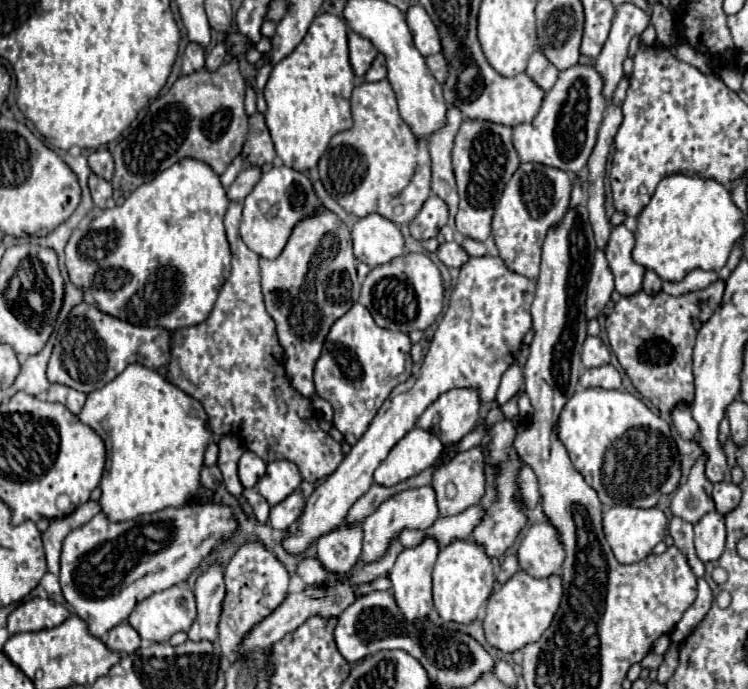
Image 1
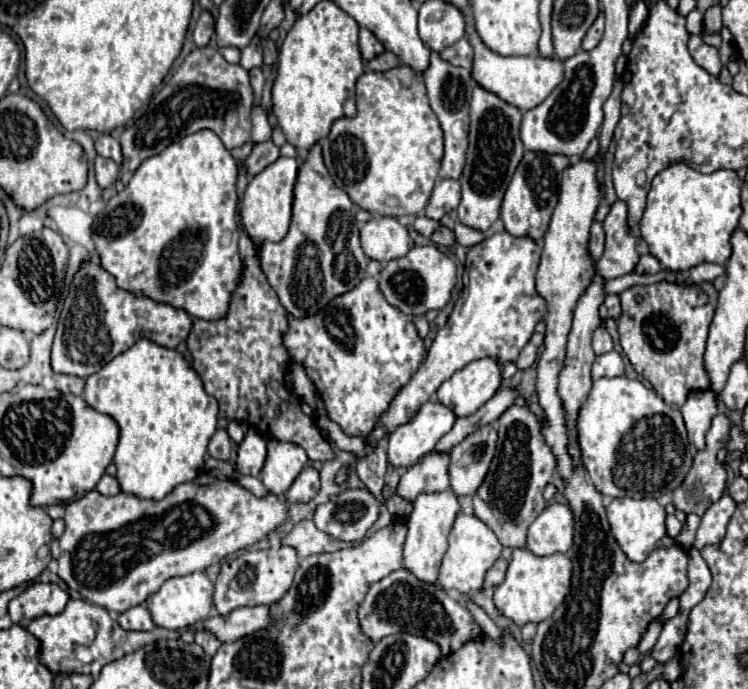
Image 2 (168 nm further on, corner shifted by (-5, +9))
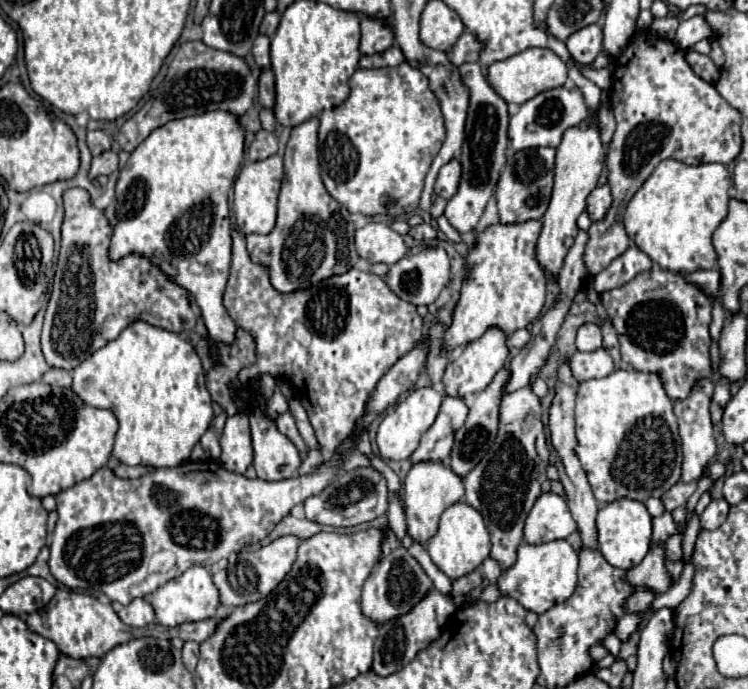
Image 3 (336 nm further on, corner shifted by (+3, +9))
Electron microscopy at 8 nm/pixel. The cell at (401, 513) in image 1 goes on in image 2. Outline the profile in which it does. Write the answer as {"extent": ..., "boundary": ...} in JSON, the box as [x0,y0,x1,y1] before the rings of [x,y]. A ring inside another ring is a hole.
{"extent":[396,453,450,501],"boundary":[[[426,453],[402,473],[396,493],[408,501],[414,501],[414,495],[418,495],[418,491],[444,491],[446,487],[450,487],[448,463],[450,453]]]}

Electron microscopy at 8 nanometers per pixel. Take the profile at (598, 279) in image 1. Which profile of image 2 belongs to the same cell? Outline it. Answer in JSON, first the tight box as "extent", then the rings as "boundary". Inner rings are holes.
{"extent":[558,277,604,459],"boundary":[[[594,277],[594,283],[588,287],[588,291],[580,297],[576,311],[574,311],[574,321],[572,321],[572,329],[568,333],[568,343],[566,343],[566,357],[562,361],[562,369],[558,375],[558,397],[562,399],[562,409],[564,409],[564,425],[568,429],[568,455],[574,459],[580,459],[580,447],[578,447],[578,415],[582,405],[586,403],[586,397],[592,389],[592,377],[590,377],[590,367],[594,363],[594,351],[592,351],[592,333],[594,329],[600,325],[600,315],[598,315],[598,307],[604,301],[604,281]]]}

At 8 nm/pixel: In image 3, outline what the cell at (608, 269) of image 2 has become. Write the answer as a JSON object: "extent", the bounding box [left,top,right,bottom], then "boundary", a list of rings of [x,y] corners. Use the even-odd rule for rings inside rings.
{"extent":[588,185,612,221],"boundary":[[[602,185],[602,187],[596,187],[590,197],[588,197],[588,215],[592,221],[602,221],[606,217],[606,211],[610,209],[610,203],[612,203],[612,193],[610,193],[610,187],[608,185]]]}

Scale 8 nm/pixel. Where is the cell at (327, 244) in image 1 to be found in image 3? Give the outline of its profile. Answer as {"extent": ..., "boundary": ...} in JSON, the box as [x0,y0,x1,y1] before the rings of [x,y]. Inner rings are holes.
{"extent":[246,119,358,295],"boundary":[[[310,119],[292,129],[284,153],[284,179],[278,201],[276,227],[268,235],[246,235],[250,259],[268,267],[270,283],[276,291],[288,295],[310,289],[322,279],[342,275],[358,263],[354,249],[354,225],[350,213],[344,211],[326,191],[318,163],[318,119]]]}

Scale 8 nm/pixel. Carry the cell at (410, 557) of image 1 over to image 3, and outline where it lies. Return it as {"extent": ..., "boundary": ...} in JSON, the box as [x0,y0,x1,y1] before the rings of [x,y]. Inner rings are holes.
{"extent":[402,463,464,545],"boundary":[[[438,463],[412,465],[404,483],[404,491],[406,493],[402,497],[402,503],[404,503],[404,513],[406,513],[408,535],[412,537],[414,543],[420,543],[420,545],[426,545],[438,533],[438,521],[440,521],[442,511],[464,497],[462,479],[456,477],[450,471],[450,467],[438,465]]]}

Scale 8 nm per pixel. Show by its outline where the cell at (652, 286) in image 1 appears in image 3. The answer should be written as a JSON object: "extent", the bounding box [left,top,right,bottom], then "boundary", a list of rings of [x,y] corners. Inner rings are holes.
{"extent":[594,245,652,293],"boundary":[[[632,245],[594,277],[594,289],[598,293],[616,289],[616,287],[628,283],[630,279],[634,279],[636,275],[640,275],[642,271],[650,271],[650,267],[652,267],[650,257]]]}

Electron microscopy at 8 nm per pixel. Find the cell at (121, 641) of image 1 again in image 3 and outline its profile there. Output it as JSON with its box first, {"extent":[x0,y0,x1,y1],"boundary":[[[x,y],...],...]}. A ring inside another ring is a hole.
{"extent":[118,599,154,627],"boundary":[[[134,599],[118,611],[118,617],[130,627],[146,627],[154,623],[154,609],[146,599]]]}

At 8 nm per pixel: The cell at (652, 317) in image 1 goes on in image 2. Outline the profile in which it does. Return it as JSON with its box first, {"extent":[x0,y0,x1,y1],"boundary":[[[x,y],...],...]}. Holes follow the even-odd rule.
{"extent":[616,281,718,407],"boundary":[[[658,281],[652,285],[634,285],[618,297],[622,303],[622,315],[616,323],[622,349],[636,373],[646,377],[666,403],[680,407],[688,393],[710,387],[710,377],[704,367],[704,351],[718,303],[718,293],[712,283],[676,285]],[[700,293],[708,295],[706,305],[698,305]],[[636,295],[642,297],[642,303],[636,303]]]}

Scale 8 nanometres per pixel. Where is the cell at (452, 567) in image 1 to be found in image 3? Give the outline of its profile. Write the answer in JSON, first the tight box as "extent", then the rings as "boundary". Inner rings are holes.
{"extent":[426,501,490,579],"boundary":[[[462,501],[454,503],[442,513],[438,533],[428,541],[426,551],[430,553],[434,565],[450,579],[460,579],[462,575],[468,575],[490,555],[490,533],[484,525],[482,515]]]}

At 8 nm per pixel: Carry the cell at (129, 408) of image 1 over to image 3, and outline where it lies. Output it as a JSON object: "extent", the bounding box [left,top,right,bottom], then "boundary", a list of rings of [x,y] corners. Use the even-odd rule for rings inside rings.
{"extent":[72,321,214,469],"boundary":[[[136,321],[126,327],[118,339],[98,349],[90,359],[82,361],[72,371],[72,391],[90,407],[108,409],[116,415],[120,429],[116,433],[112,457],[130,467],[152,467],[152,469],[174,469],[180,467],[194,445],[200,441],[204,431],[210,427],[214,417],[210,393],[204,385],[204,369],[194,347],[180,335],[152,327],[144,321]]]}

